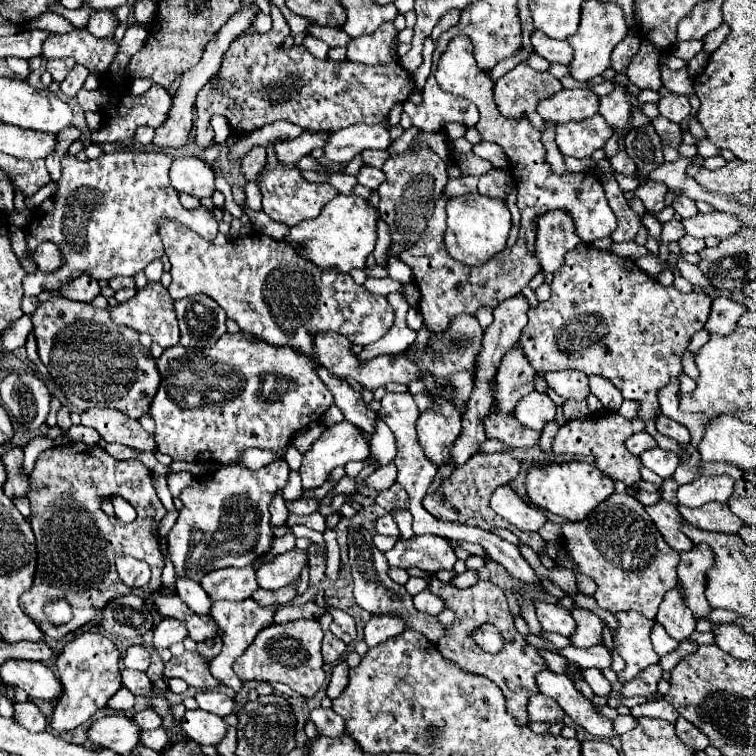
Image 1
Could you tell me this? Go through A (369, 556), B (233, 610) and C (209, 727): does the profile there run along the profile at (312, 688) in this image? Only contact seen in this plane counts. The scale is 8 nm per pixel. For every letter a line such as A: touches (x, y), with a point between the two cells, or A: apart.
A: apart
B: touches (243, 651)
C: apart

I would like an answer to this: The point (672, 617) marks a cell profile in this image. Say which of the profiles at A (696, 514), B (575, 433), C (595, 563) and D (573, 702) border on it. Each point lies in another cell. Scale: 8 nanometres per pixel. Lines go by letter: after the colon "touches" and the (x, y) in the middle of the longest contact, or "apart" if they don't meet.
A: apart
B: apart
C: touches (662, 600)
D: apart

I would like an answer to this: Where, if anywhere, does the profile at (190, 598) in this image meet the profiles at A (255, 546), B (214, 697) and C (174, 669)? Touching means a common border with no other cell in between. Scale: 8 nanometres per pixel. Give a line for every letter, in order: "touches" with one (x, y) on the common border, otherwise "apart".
A: touches (190, 579)
B: apart
C: apart

